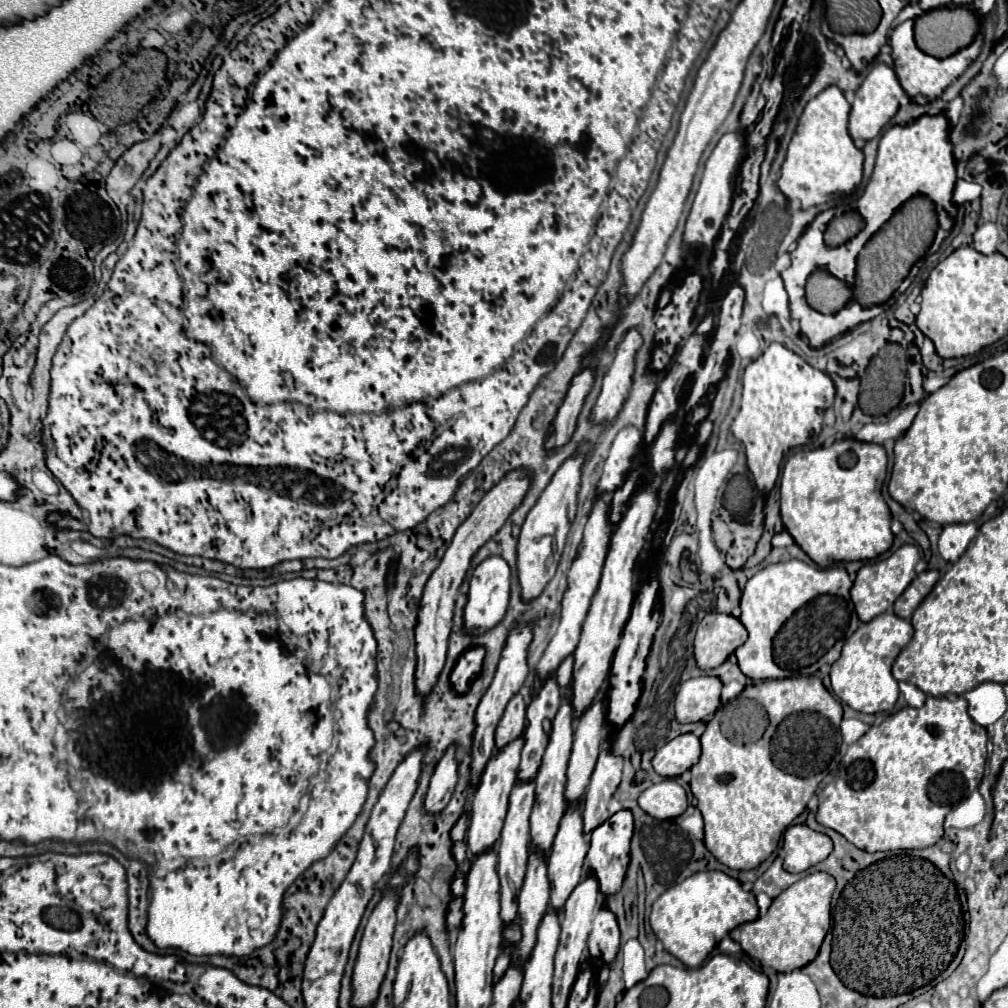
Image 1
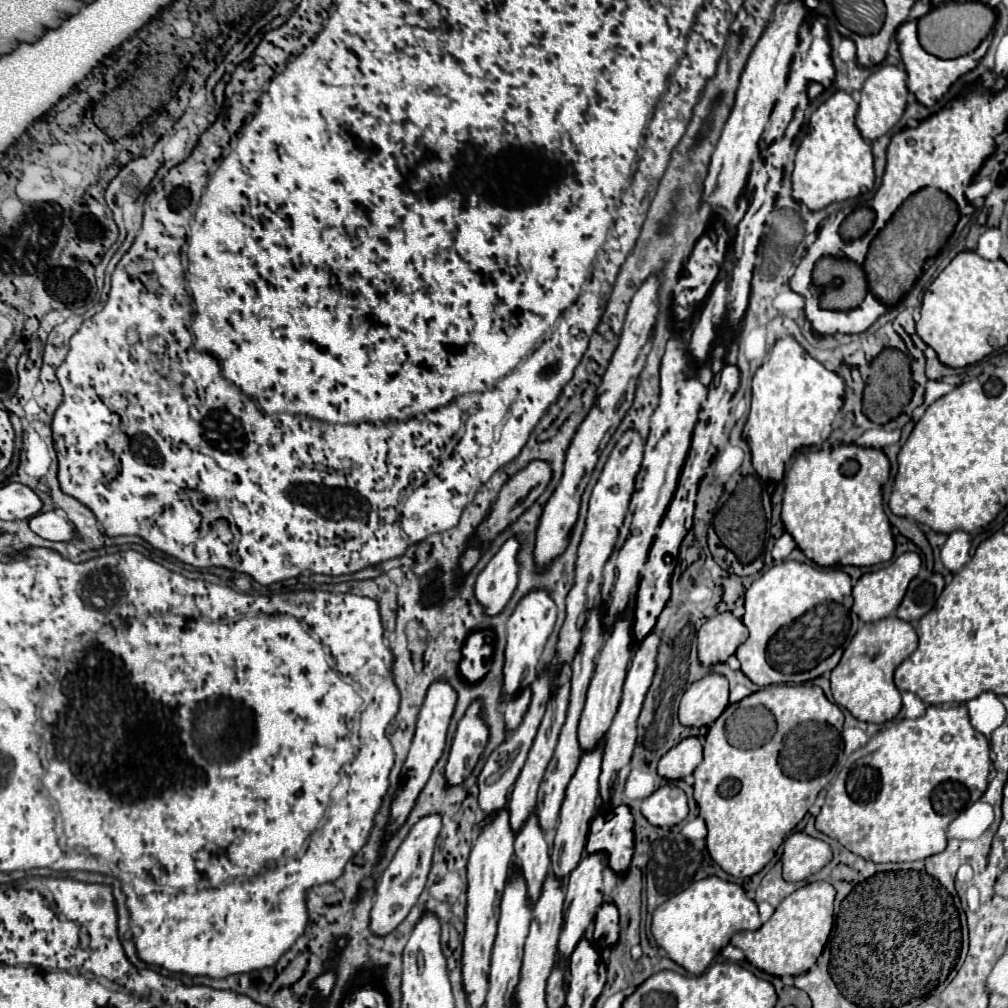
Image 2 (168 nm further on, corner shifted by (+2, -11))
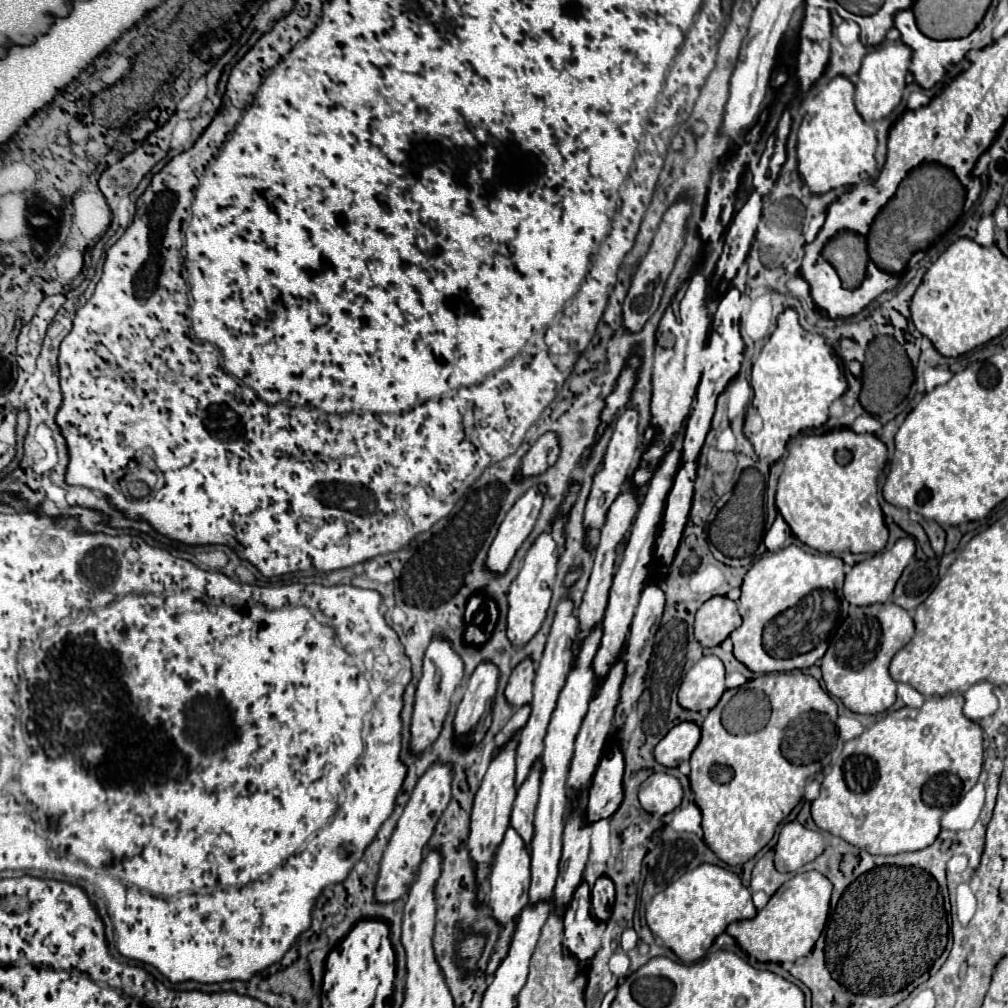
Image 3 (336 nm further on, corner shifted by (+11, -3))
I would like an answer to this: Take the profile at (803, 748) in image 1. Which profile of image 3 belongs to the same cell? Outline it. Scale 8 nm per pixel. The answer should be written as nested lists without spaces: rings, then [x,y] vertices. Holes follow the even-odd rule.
[[[789,671],[789,673],[769,673],[769,675],[761,675],[757,677],[757,681],[753,681],[753,689],[761,689],[761,693],[765,693],[769,697],[769,705],[773,705],[773,713],[769,715],[769,725],[765,725],[765,729],[761,729],[761,733],[745,733],[745,737],[733,737],[733,733],[725,733],[725,725],[721,725],[721,709],[723,709],[723,703],[715,705],[709,715],[705,717],[705,723],[703,723],[703,737],[699,741],[699,745],[695,747],[693,755],[691,755],[691,789],[695,793],[695,803],[697,807],[701,809],[703,813],[703,833],[705,833],[705,841],[707,845],[711,847],[711,851],[721,859],[725,861],[727,865],[741,865],[741,863],[747,863],[751,857],[755,857],[775,835],[777,831],[777,825],[793,811],[793,807],[803,799],[803,789],[805,789],[805,781],[807,777],[819,773],[825,765],[829,765],[831,761],[831,751],[835,749],[835,743],[837,743],[837,727],[835,727],[835,721],[837,721],[837,703],[831,699],[831,695],[827,691],[821,689],[819,681],[813,679],[811,675],[805,675],[801,671]]]

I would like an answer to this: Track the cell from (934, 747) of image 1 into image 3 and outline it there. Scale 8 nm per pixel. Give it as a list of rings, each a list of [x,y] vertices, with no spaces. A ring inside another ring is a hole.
[[[905,683],[899,685],[897,695],[907,707],[887,713],[859,737],[845,743],[837,763],[831,765],[821,783],[821,795],[811,805],[811,815],[819,829],[841,837],[871,855],[897,855],[929,847],[939,835],[941,815],[961,801],[977,783],[983,765],[983,729],[963,715],[963,695],[945,695],[925,701],[917,689]]]

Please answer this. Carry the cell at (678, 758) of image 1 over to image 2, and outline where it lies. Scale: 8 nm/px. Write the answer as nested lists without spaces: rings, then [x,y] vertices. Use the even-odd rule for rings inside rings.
[[[688,737],[674,745],[660,761],[658,761],[658,775],[670,781],[684,779],[692,775],[692,771],[702,761],[702,743],[698,737]]]

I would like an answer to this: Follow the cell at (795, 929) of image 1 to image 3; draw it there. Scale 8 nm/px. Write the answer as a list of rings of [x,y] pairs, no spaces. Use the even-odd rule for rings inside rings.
[[[817,871],[799,873],[791,877],[785,885],[781,885],[781,889],[777,889],[777,893],[753,919],[731,923],[727,927],[727,933],[735,937],[741,949],[747,951],[757,961],[763,961],[763,963],[795,961],[807,955],[813,949],[815,941],[819,939],[829,915],[831,889],[833,889],[833,883],[825,875]]]

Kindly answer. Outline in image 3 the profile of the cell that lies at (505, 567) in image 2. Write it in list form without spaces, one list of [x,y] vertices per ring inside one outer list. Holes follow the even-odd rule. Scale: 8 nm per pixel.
[[[541,485],[531,487],[507,513],[505,521],[499,527],[499,533],[495,541],[491,543],[489,557],[487,557],[487,569],[495,573],[505,573],[511,559],[515,557],[515,551],[521,547],[521,543],[529,537],[539,513],[543,507],[543,495]]]

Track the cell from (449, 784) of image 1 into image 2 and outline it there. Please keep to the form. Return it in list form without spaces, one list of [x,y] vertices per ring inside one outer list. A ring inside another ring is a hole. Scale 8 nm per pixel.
[[[474,701],[466,715],[460,719],[450,757],[446,763],[446,783],[462,785],[462,781],[472,773],[476,761],[480,759],[484,745],[488,741],[488,727],[482,719],[480,701]]]

